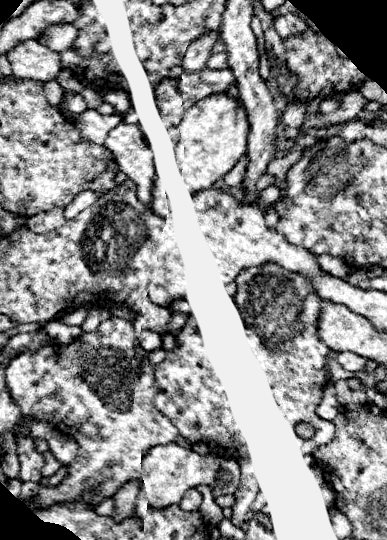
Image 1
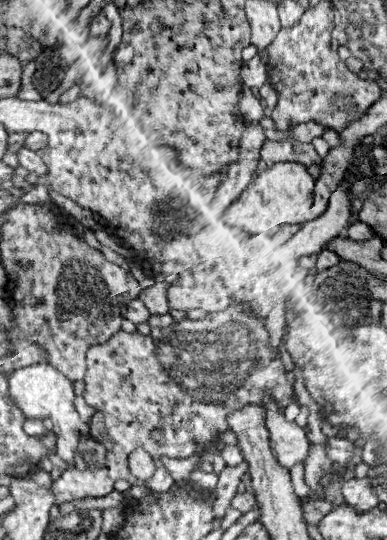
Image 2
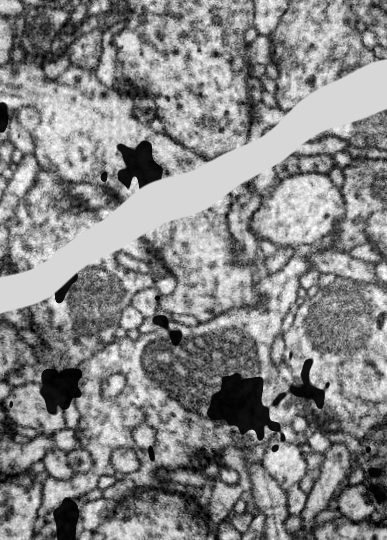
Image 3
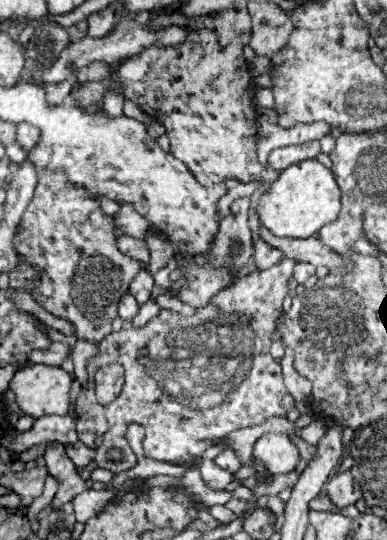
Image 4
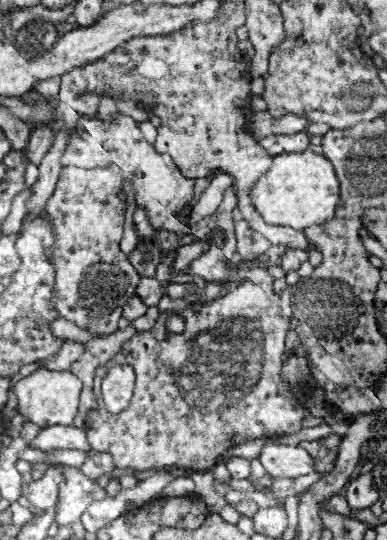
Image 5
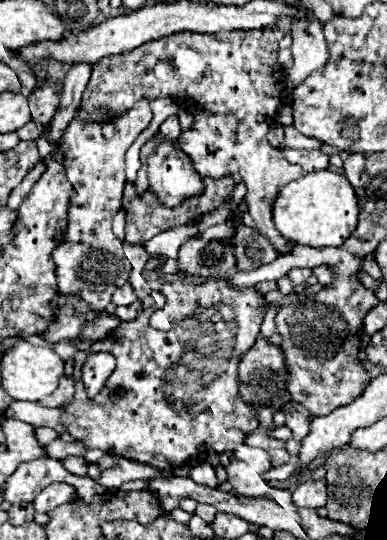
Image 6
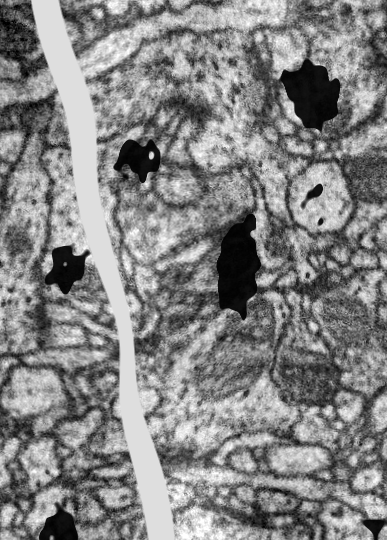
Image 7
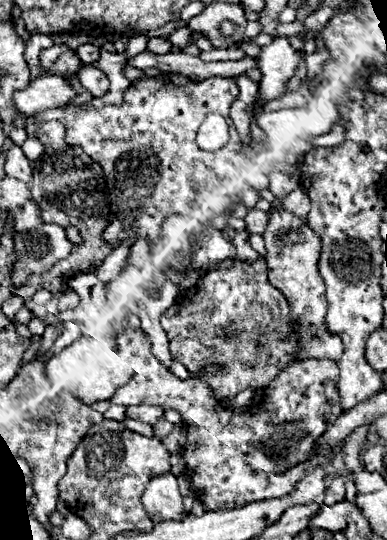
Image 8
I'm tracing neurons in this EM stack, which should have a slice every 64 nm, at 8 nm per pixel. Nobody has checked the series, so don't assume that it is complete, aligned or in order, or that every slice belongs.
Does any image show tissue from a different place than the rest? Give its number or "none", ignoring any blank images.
none

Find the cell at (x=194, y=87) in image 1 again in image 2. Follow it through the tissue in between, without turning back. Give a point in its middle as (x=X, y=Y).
(x=291, y=149)

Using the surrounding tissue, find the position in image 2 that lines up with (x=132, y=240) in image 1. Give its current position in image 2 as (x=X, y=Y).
(x=195, y=234)

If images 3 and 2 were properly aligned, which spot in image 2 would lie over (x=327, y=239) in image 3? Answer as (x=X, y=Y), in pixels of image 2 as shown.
(x=328, y=220)

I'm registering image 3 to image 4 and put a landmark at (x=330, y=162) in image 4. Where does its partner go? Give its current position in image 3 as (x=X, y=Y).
(x=339, y=176)

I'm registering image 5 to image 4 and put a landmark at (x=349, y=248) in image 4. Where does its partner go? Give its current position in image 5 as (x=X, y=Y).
(x=345, y=240)

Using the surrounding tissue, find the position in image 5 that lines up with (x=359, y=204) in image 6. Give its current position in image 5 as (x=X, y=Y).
(x=343, y=177)

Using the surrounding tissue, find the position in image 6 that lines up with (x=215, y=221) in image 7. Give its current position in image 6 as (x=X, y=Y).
(x=194, y=217)

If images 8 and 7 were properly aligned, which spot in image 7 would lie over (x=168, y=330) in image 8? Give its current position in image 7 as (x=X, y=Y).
(x=249, y=200)

